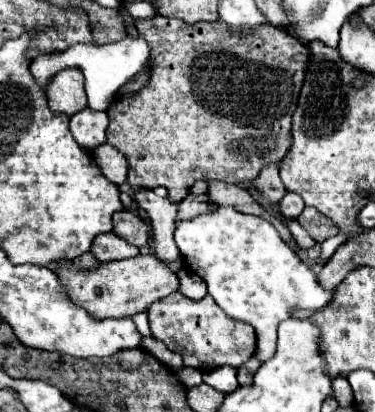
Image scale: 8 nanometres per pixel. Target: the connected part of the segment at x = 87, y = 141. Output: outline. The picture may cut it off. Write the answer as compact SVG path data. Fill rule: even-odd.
M85 108L75 116L71 116L71 134L87 150L105 144L105 128L107 128L107 112L95 112Z

